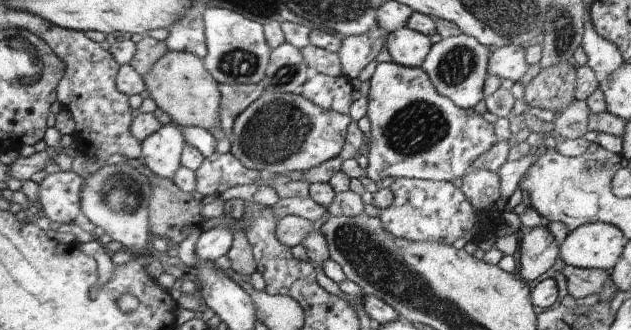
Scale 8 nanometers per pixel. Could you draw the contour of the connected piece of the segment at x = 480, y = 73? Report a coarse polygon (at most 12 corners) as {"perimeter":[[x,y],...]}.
{"perimeter":[[461,33],[421,68],[459,107],[483,99],[489,46]]}

